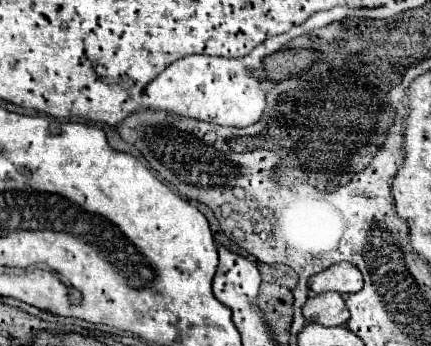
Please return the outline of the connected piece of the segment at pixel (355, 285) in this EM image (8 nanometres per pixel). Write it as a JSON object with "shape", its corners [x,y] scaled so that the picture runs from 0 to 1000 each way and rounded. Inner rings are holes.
{"shape":[[[782,760],[726,795],[717,806],[717,829],[726,847],[782,841],[791,853],[814,853],[842,835],[842,801],[819,760]]]}

